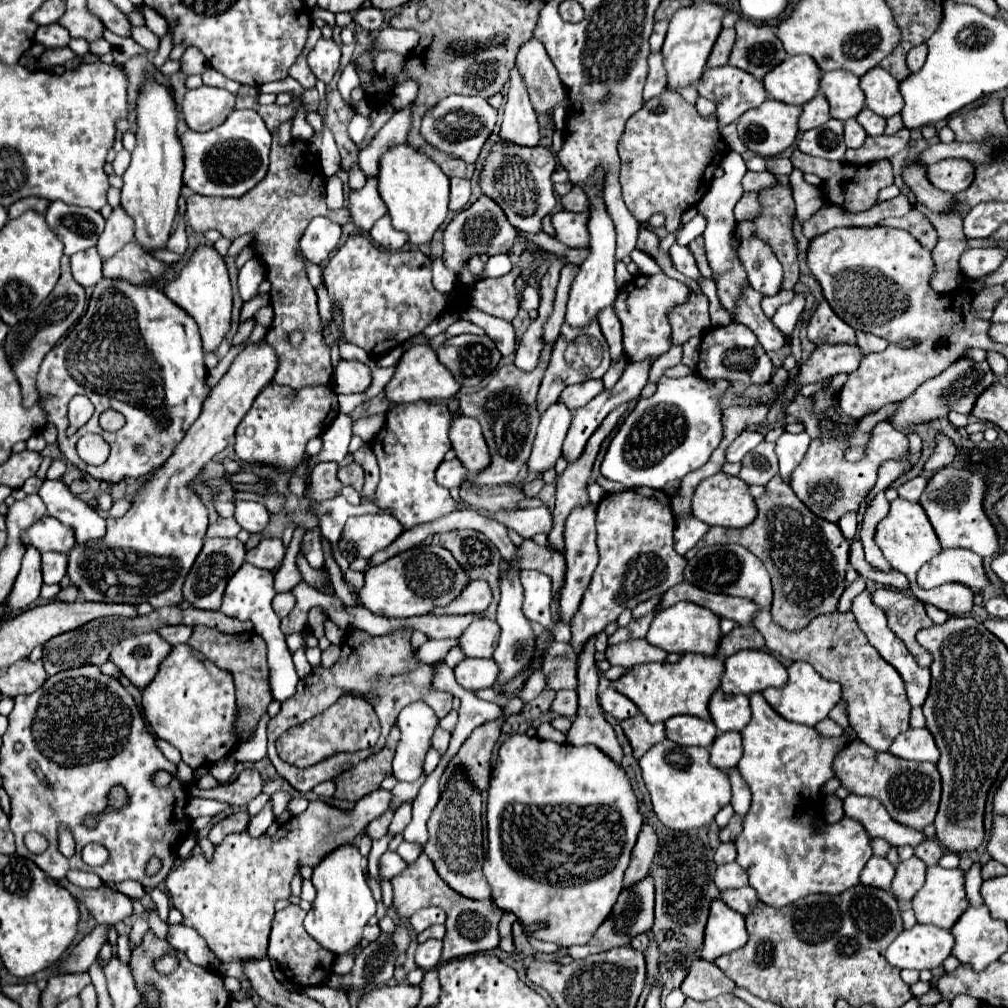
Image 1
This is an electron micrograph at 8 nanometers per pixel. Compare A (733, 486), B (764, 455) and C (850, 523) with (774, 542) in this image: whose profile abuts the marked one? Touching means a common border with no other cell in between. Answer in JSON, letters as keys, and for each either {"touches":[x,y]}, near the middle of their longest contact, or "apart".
{"A":{"touches":[755,518]},"B":{"touches":[771,478]},"C":{"touches":[842,533]}}

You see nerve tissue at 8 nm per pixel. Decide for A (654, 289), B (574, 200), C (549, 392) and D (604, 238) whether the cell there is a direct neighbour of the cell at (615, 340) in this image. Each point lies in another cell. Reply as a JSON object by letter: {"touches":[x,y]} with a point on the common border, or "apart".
{"A":{"touches":[621,326]},"B":"apart","C":{"touches":[605,340]},"D":{"touches":[602,308]}}

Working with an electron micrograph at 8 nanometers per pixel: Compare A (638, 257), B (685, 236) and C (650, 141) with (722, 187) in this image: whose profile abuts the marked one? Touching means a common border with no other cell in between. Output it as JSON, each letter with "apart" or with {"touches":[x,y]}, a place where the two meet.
{"A":"apart","B":{"touches":[706,222]},"C":{"touches":[705,192]}}

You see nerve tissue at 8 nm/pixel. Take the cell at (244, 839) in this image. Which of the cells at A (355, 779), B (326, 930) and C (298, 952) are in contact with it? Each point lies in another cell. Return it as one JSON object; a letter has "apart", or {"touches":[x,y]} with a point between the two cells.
{"A":{"touches":[367,794]},"B":{"touches":[332,850]},"C":{"touches":[269,935]}}

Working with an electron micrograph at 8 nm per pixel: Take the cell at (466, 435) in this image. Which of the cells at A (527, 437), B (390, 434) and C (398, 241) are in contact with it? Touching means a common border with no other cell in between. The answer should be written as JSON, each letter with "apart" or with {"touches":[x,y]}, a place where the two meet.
{"A":{"touches":[484,440]},"B":{"touches":[448,432]},"C":"apart"}

